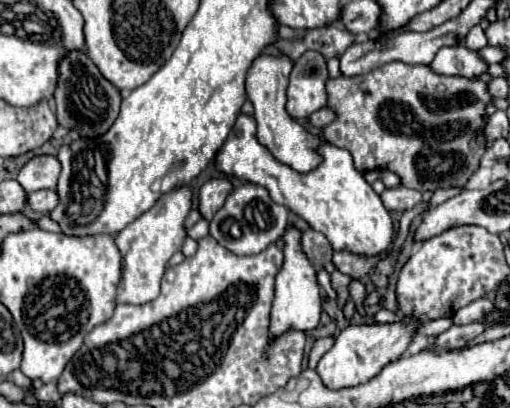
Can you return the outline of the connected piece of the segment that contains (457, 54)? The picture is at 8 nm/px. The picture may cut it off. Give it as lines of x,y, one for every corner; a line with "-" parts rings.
456,44
450,48
442,48
436,58
430,62
430,68
436,74
448,74
448,76
482,76
488,70
488,64
480,58
476,50
466,48
464,44

